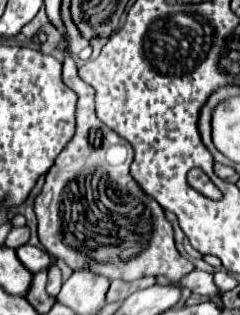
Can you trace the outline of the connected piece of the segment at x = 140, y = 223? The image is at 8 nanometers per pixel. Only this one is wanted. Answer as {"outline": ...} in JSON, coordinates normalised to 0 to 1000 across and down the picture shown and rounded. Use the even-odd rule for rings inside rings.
{"outline":[[[267,159],[267,222],[258,254],[283,279],[300,279],[325,305],[317,337],[317,419],[292,438],[292,457],[250,483],[225,527],[192,552],[192,584],[167,622],[142,641],[142,673],[158,692],[158,756],[167,775],[217,806],[225,819],[267,825],[300,857],[375,857],[392,870],[442,876],[458,889],[575,889],[600,876],[683,876],[708,895],[742,895],[758,876],[808,857],[800,832],[742,806],[725,781],[725,737],[708,705],[683,686],[675,654],[617,622],[575,578],[542,559],[542,521],[558,502],[558,476],[525,444],[508,444],[475,413],[433,400],[408,368],[392,362],[392,286],[358,260],[333,254],[317,229],[317,203],[283,159]],[[517,463],[525,489],[475,502],[450,495],[458,470]]]}

